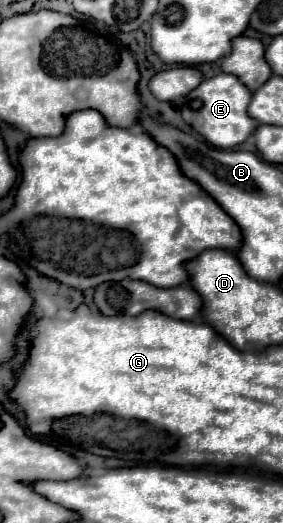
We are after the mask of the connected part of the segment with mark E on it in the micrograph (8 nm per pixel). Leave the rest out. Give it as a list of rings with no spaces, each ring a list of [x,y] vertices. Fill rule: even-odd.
[[[218,74],[214,78],[204,80],[196,90],[186,96],[186,102],[182,106],[182,118],[212,146],[236,148],[238,144],[246,142],[258,128],[258,122],[248,116],[250,100],[252,92],[238,78],[234,78],[232,74]]]

